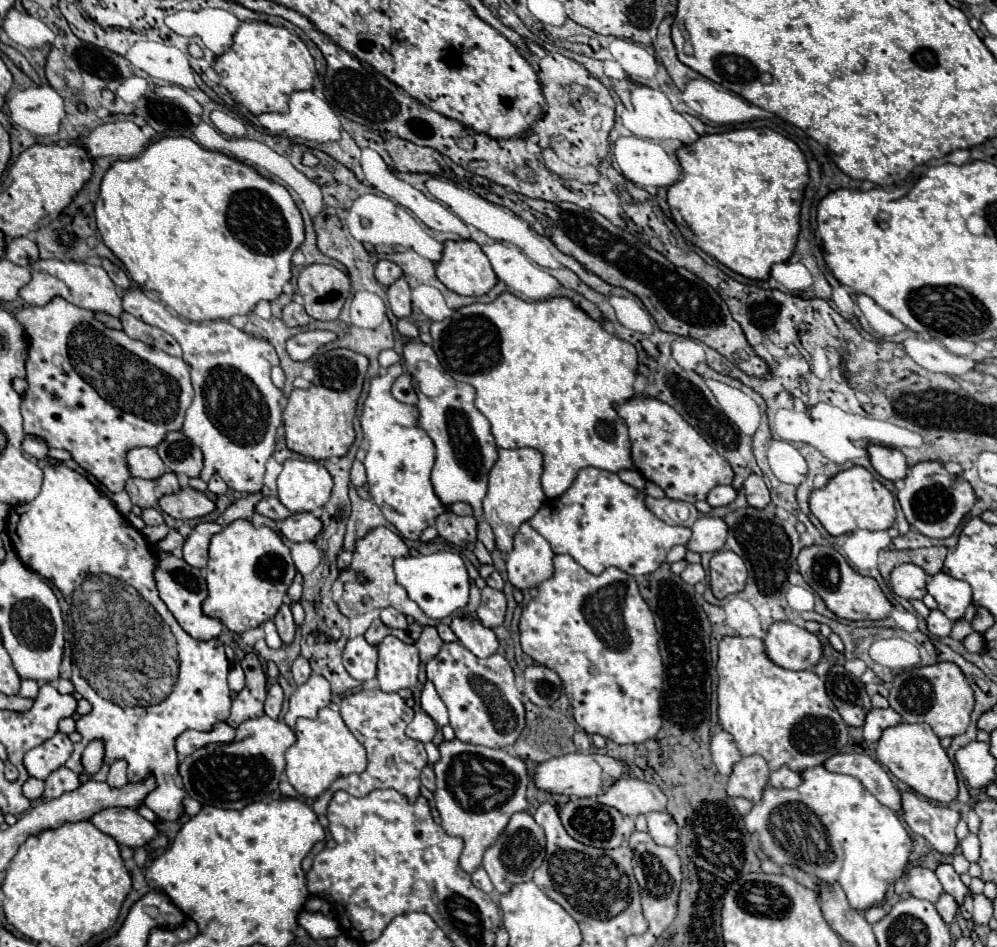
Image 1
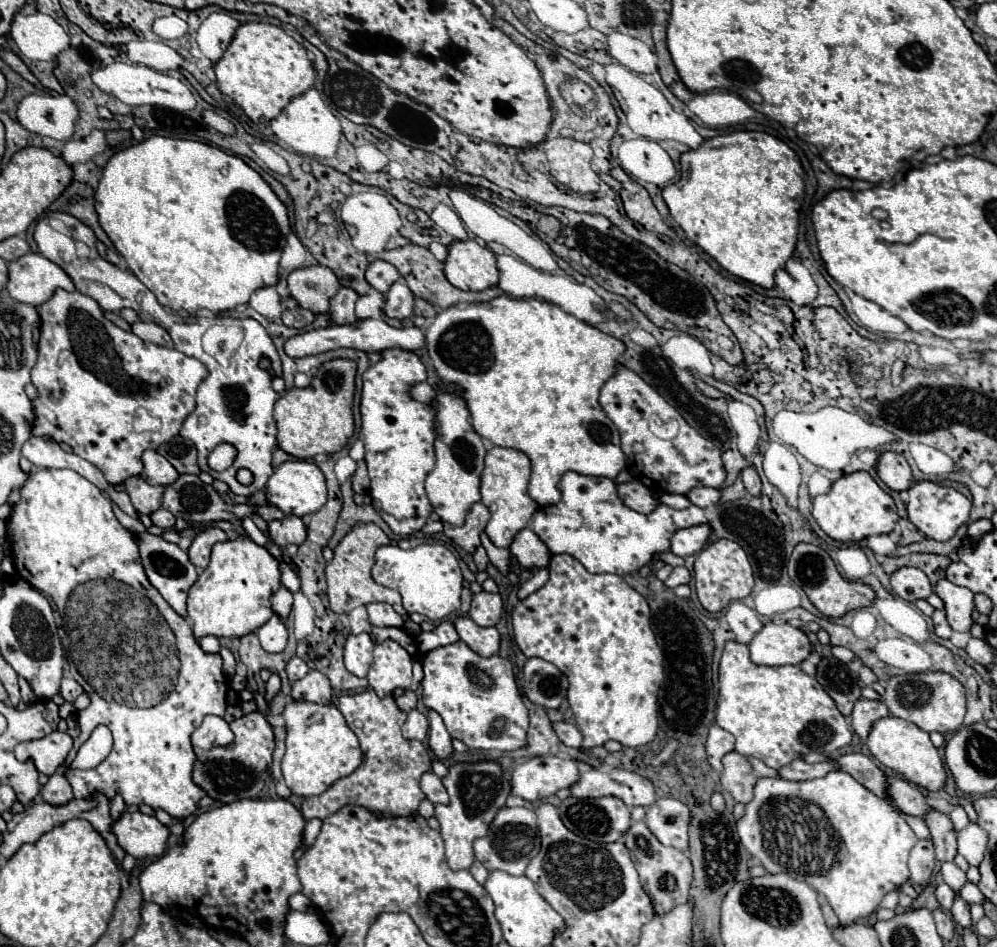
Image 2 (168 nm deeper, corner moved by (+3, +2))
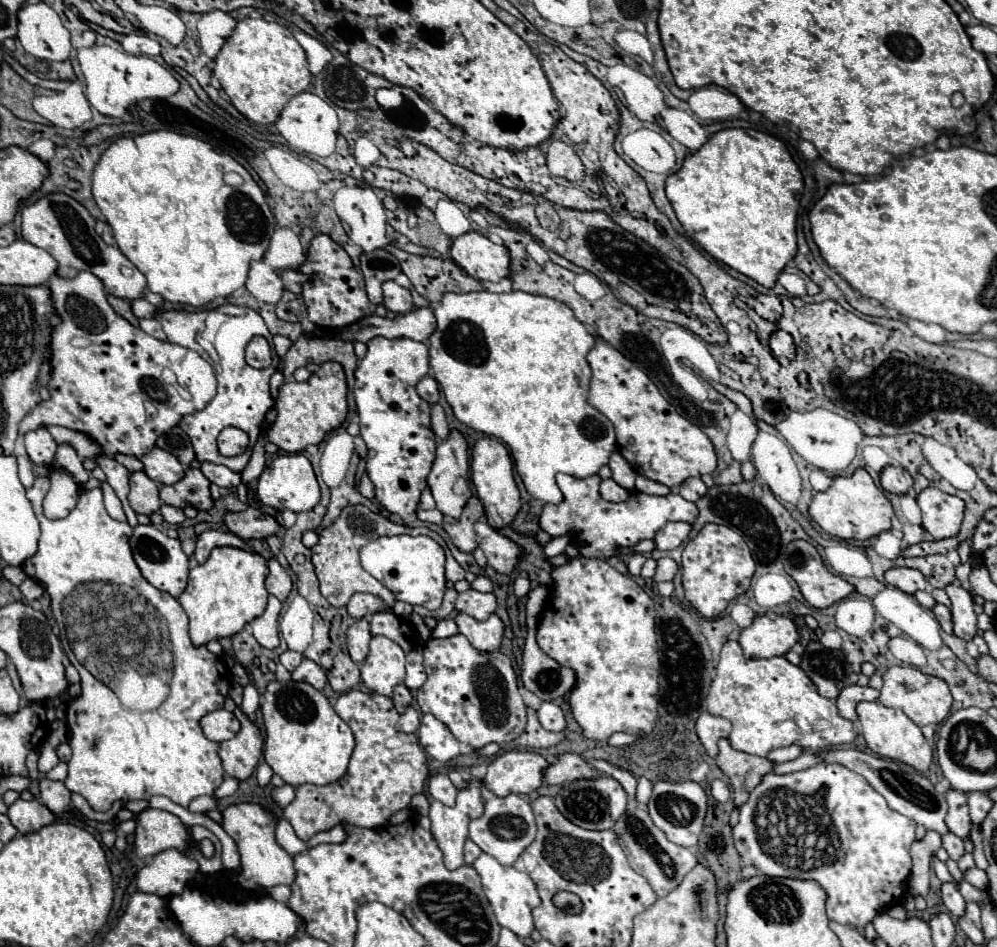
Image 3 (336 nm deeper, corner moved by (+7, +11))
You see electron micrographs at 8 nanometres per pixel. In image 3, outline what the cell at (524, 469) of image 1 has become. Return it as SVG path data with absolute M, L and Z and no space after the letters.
M481 437L475 441L471 451L471 483L485 507L485 517L489 525L493 525L495 529L509 525L513 517L519 513L521 501L519 501L519 489L513 479L513 463L511 463L509 451L499 439Z

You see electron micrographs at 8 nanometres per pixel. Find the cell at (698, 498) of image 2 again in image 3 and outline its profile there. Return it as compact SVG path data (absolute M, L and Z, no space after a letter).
M699 477L687 479L681 483L681 497L687 501L699 501L705 495L705 491L707 491L707 487Z

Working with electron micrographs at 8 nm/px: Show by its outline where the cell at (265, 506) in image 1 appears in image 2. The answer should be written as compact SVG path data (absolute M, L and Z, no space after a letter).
M185 474L185 476L179 476L177 482L169 484L163 492L163 498L161 498L161 506L165 510L169 510L175 518L183 518L187 522L217 522L217 520L243 520L247 516L253 516L255 512L265 518L267 522L271 520L281 520L285 518L285 514L281 514L281 510L277 510L277 506L269 506L269 504L263 504L263 506L255 506L255 504L225 504L221 500L221 496L215 492L213 486L209 484L203 484L199 480L199 476L191 476L191 474Z

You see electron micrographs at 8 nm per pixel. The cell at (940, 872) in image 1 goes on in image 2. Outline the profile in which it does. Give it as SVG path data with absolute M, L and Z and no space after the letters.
M955 892L957 898L953 900L953 906L951 906L951 916L953 920L959 924L959 926L971 926L971 916L969 916L969 904L961 898L959 892Z

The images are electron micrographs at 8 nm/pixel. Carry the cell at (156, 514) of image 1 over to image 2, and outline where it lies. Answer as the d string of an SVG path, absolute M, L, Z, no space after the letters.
M165 508L155 510L153 514L149 514L149 518L151 518L151 522L153 522L155 526L159 526L159 528L163 528L163 530L167 530L167 528L171 528L171 526L175 524L175 516L169 514L169 510L165 510Z

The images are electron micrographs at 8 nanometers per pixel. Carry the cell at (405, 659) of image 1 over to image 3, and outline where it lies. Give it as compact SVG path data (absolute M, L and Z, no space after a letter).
M377 635L371 639L371 651L361 663L363 685L379 695L393 695L395 685L405 679L405 653L391 639Z

